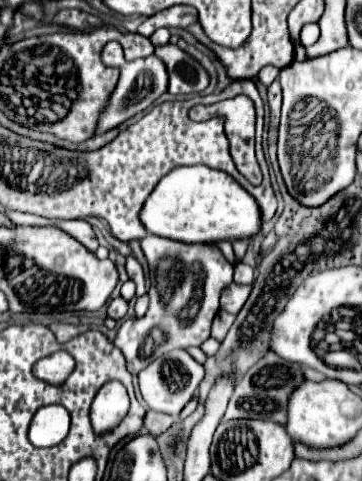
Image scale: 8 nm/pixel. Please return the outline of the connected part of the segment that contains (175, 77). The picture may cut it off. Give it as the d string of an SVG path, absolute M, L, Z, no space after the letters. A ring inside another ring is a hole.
M165 44L157 46L155 54L165 62L169 74L169 92L171 94L191 94L201 92L209 84L207 72L197 60L193 60L179 46Z

